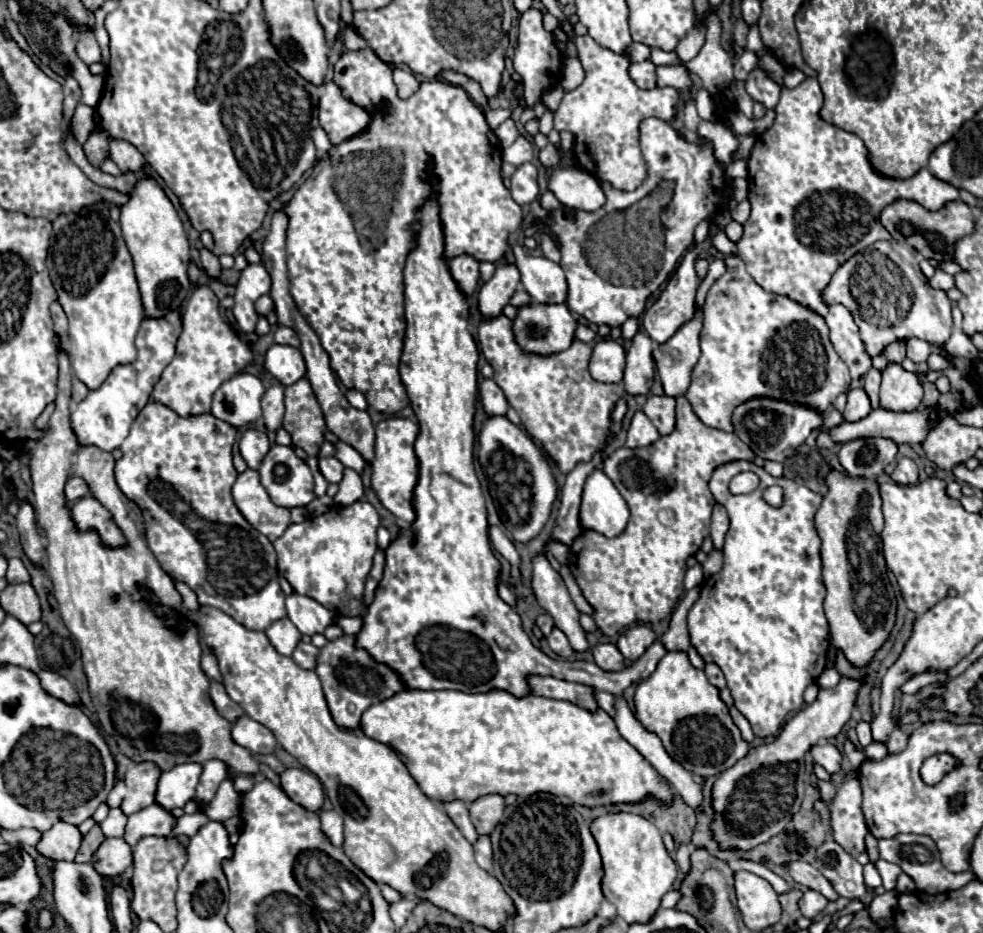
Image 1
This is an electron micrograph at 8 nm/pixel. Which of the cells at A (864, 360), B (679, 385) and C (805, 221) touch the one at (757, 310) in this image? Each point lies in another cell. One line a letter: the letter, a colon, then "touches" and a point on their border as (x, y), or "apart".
A: touches (835, 350)
B: touches (700, 352)
C: touches (773, 292)

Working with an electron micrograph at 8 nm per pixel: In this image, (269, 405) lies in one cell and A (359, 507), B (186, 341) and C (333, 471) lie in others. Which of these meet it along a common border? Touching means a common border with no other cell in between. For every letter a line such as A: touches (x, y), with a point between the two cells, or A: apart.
A: apart
B: apart
C: apart

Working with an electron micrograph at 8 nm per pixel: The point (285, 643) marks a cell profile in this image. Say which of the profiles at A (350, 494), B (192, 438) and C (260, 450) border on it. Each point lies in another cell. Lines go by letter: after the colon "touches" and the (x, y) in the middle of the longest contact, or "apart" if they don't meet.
A: apart
B: touches (275, 621)
C: apart

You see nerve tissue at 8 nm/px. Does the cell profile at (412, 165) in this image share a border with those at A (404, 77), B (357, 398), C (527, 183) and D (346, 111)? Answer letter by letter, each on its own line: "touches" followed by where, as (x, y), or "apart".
A: touches (397, 89)
B: touches (361, 394)
C: touches (515, 200)
D: touches (346, 98)

